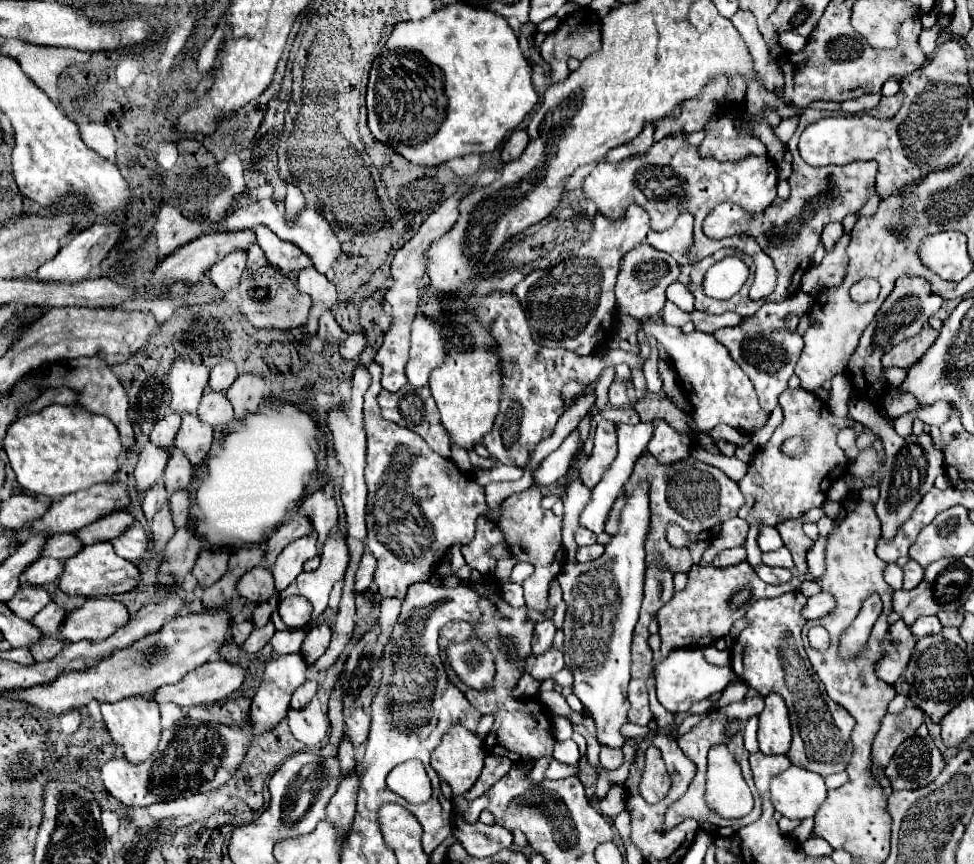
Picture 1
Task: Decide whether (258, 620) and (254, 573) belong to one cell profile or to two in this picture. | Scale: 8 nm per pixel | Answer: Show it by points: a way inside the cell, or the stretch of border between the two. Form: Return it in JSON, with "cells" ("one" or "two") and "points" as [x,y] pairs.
{"cells":"two","points":[[255,606],[257,604],[267,602],[267,600],[270,600],[273,597],[273,594],[277,592]]}

